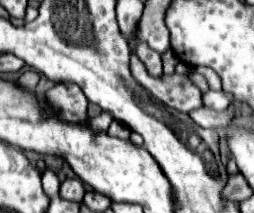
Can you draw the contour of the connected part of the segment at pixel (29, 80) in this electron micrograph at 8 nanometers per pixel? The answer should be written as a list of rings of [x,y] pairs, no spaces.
[[[28,70],[28,72],[24,72],[24,74],[18,78],[18,82],[16,82],[16,84],[18,84],[20,88],[34,90],[34,88],[36,88],[36,84],[38,84],[38,78],[40,78],[40,76],[38,76],[34,70]]]

